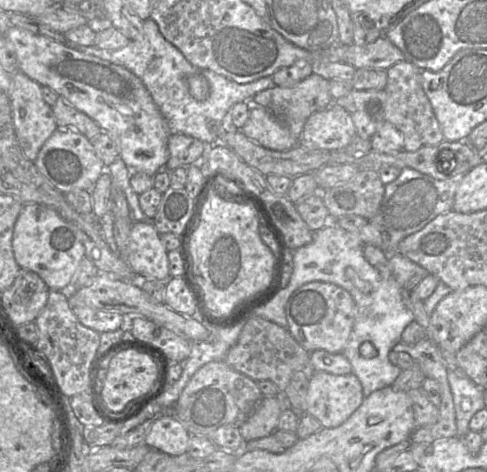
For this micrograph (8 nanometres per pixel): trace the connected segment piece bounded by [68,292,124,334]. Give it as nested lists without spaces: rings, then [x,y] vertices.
[[[70,294],[69,306],[78,320],[86,327],[98,333],[113,332],[120,329],[123,315],[116,312],[96,309],[88,306],[74,294]]]

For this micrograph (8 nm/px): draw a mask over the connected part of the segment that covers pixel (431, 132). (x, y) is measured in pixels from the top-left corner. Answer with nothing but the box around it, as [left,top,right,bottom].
[334,61,444,152]

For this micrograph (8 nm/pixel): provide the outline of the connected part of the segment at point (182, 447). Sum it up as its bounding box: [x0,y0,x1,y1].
[144,414,191,456]

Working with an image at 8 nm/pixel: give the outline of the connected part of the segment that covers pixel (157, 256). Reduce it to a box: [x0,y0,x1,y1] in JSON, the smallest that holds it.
[126,220,170,280]

